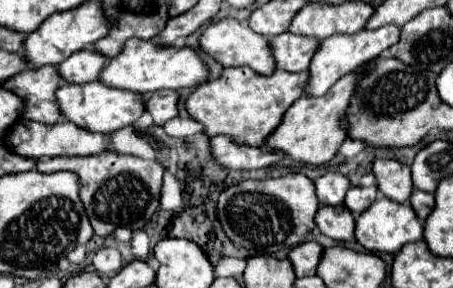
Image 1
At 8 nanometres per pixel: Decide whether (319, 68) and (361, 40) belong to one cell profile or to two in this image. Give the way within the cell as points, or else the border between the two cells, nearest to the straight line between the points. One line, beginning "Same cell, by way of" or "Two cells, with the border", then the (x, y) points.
Same cell, by way of (319, 63), (353, 56)

